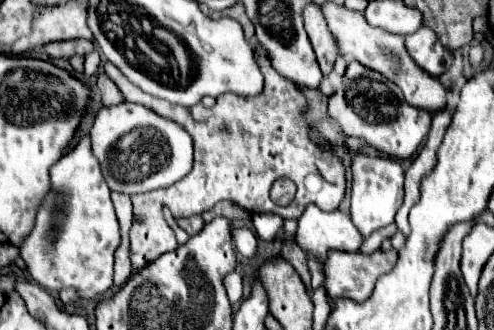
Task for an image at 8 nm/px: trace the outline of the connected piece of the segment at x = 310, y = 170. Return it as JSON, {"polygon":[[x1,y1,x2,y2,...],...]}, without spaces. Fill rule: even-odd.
{"polygon":[[254,47,256,62,264,73,264,91,258,97,242,97,234,93,222,93,216,97,212,109,206,107,180,107,170,105,158,97,142,93,118,67,110,61,104,63,106,75,120,87,126,101,142,103,162,117,168,117,182,125,194,141,194,167,178,183,156,189,150,193,134,195,134,223,130,229,130,259,136,269,154,261,166,251,176,249,176,237,170,223,162,215,162,207,168,207,172,217,200,215,212,209,218,201,232,201,250,213,278,213,284,219,298,219,308,203,318,205,322,211,334,211,346,193,346,175,340,158,324,147,310,141,302,111,306,99,296,83,282,77,270,65,264,49],[278,177,288,177,296,183,298,191,290,205,280,207,270,199,270,187]]}

